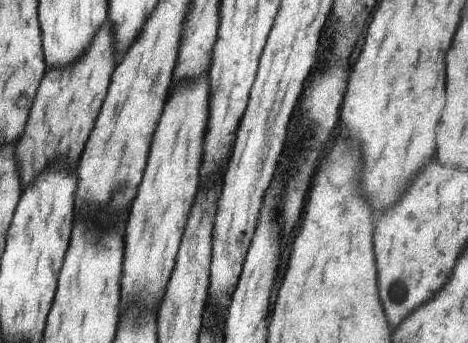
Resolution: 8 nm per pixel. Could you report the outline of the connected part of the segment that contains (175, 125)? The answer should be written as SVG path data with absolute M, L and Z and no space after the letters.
M210 71L198 79L190 79L190 83L192 85L184 85L182 91L176 91L166 105L156 141L152 143L148 173L144 175L140 197L136 197L128 219L120 313L126 314L130 305L136 303L147 306L148 310L161 307L177 265L192 207L200 192L204 139L210 123Z

